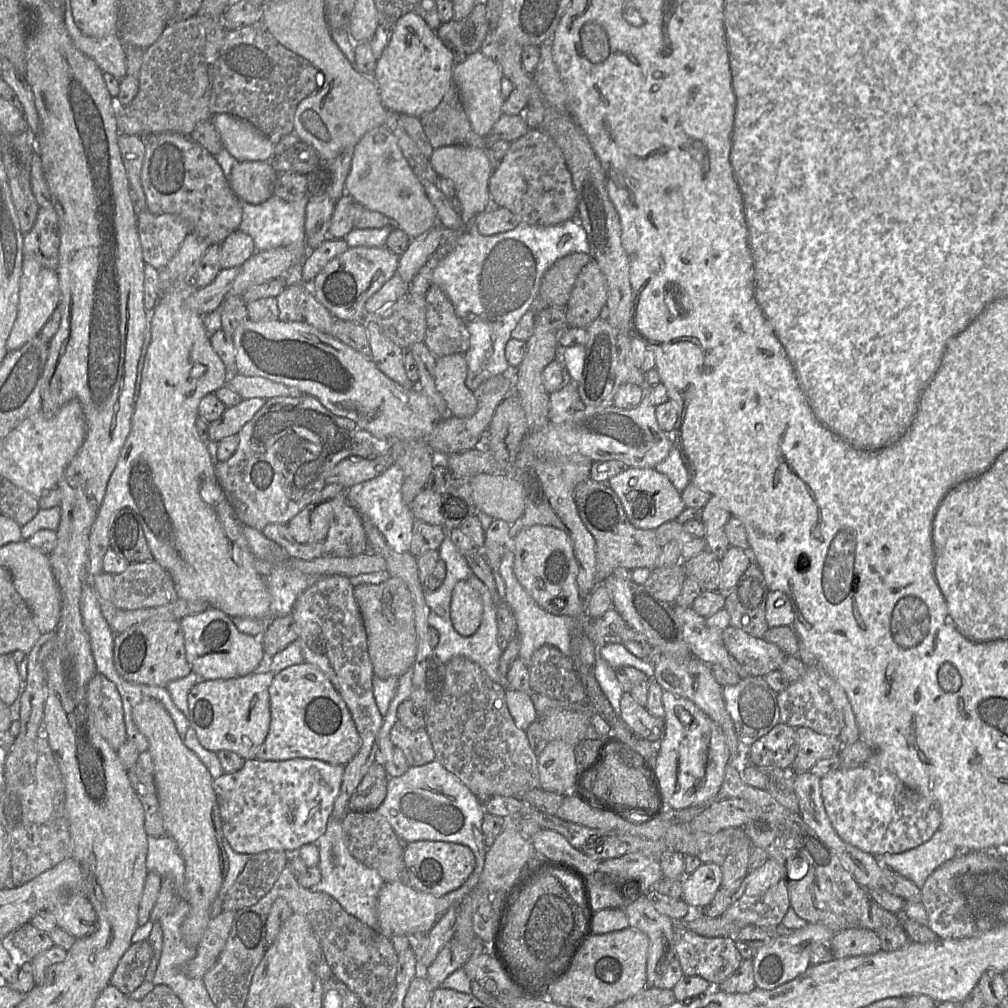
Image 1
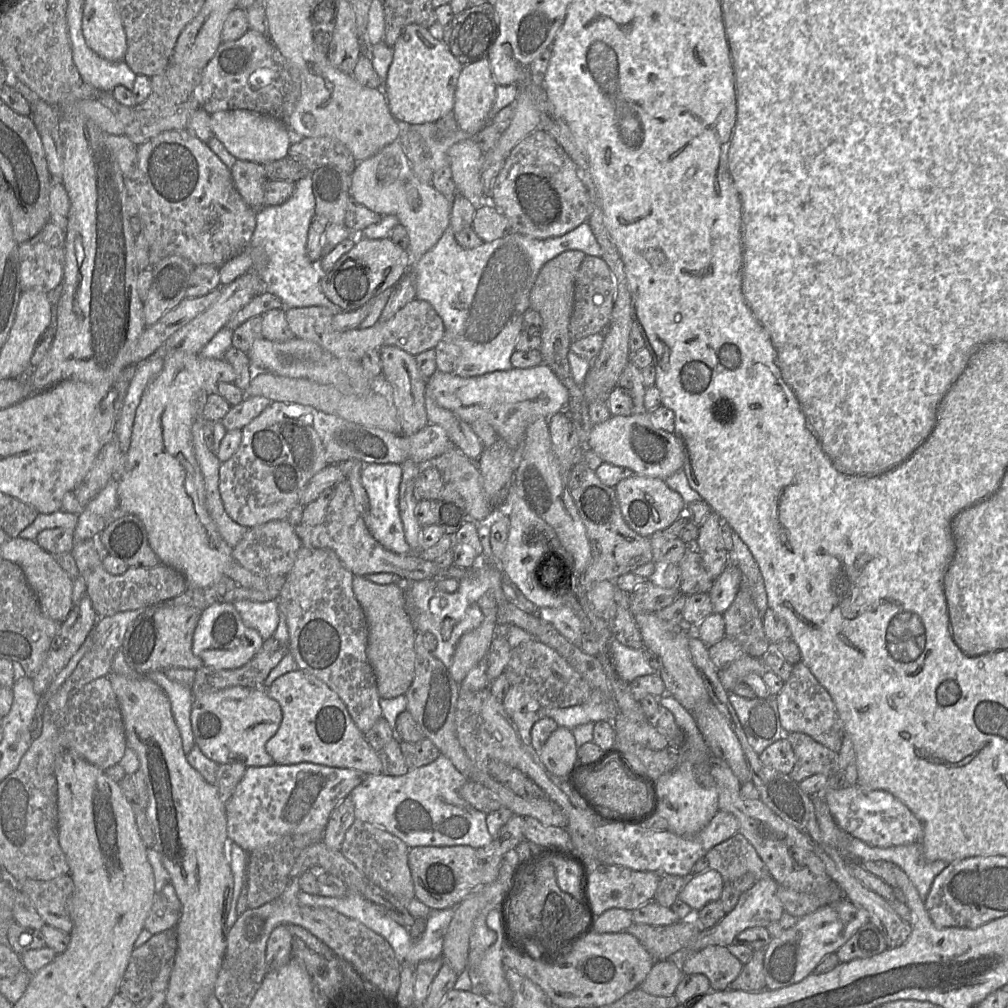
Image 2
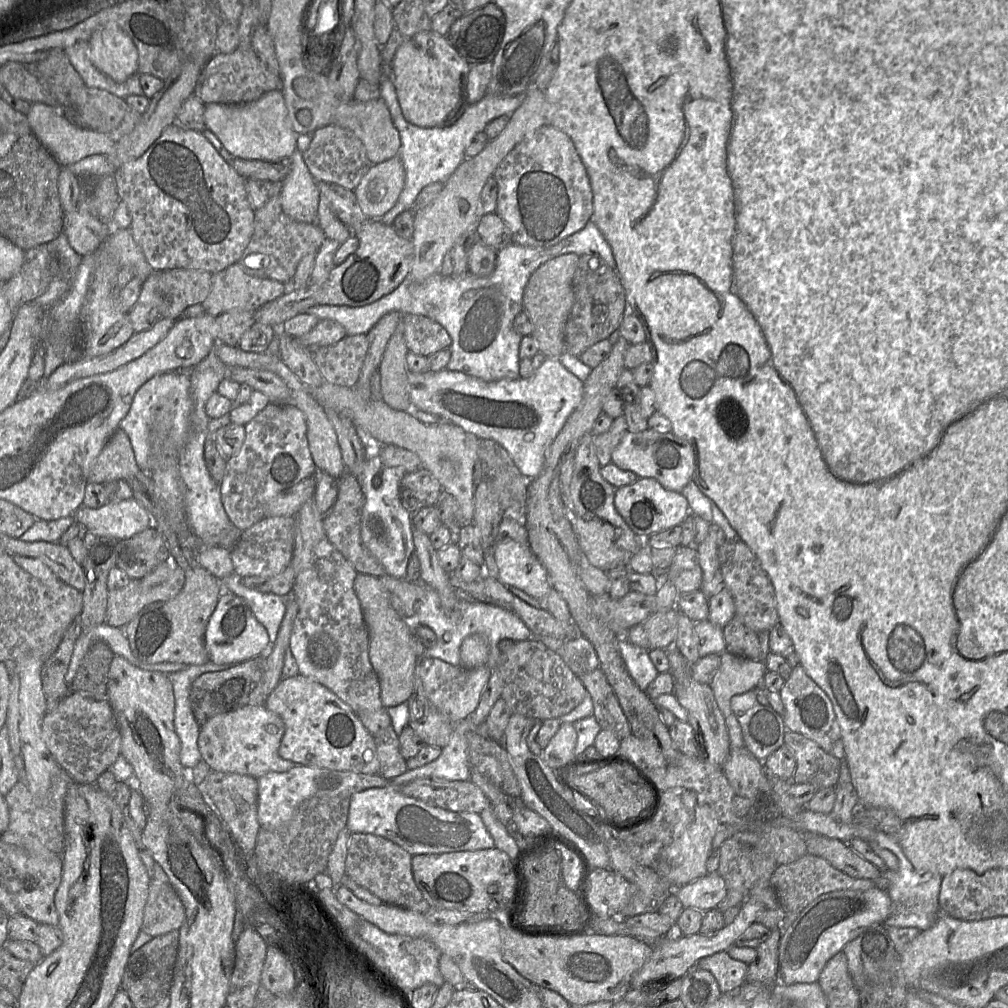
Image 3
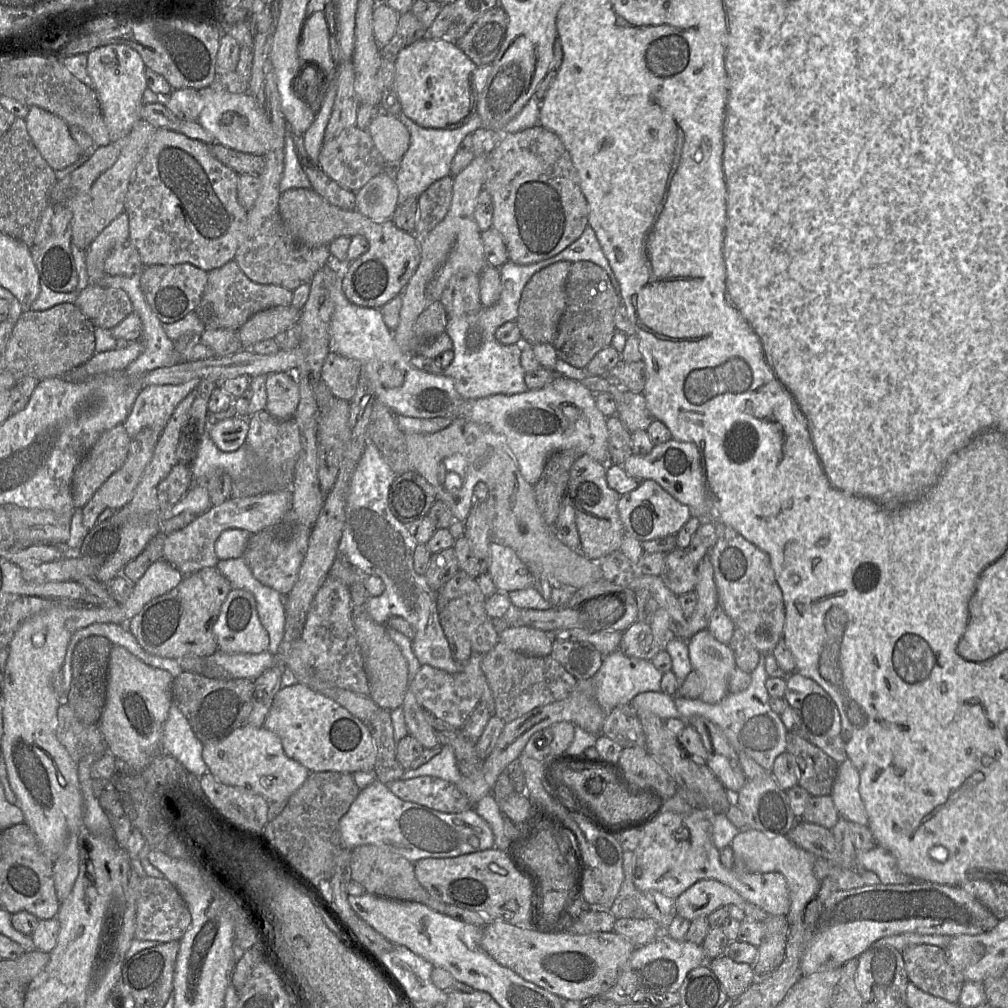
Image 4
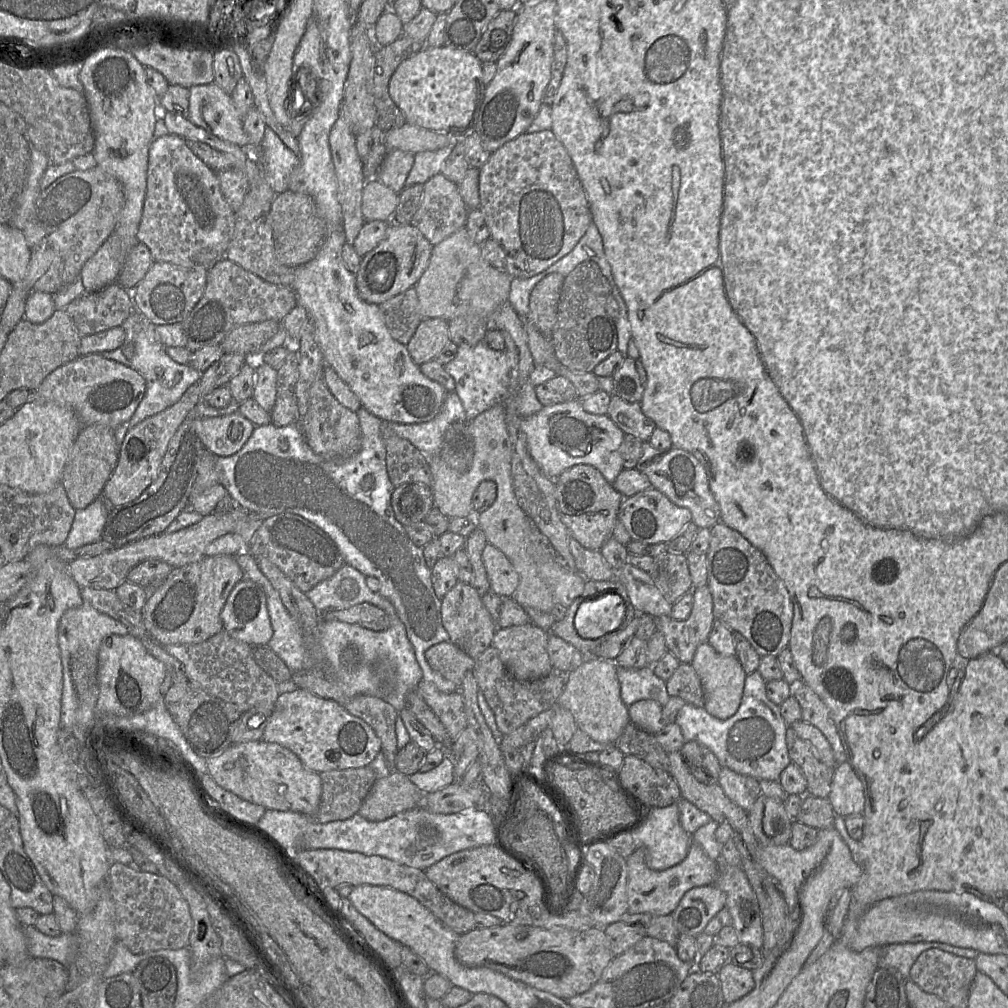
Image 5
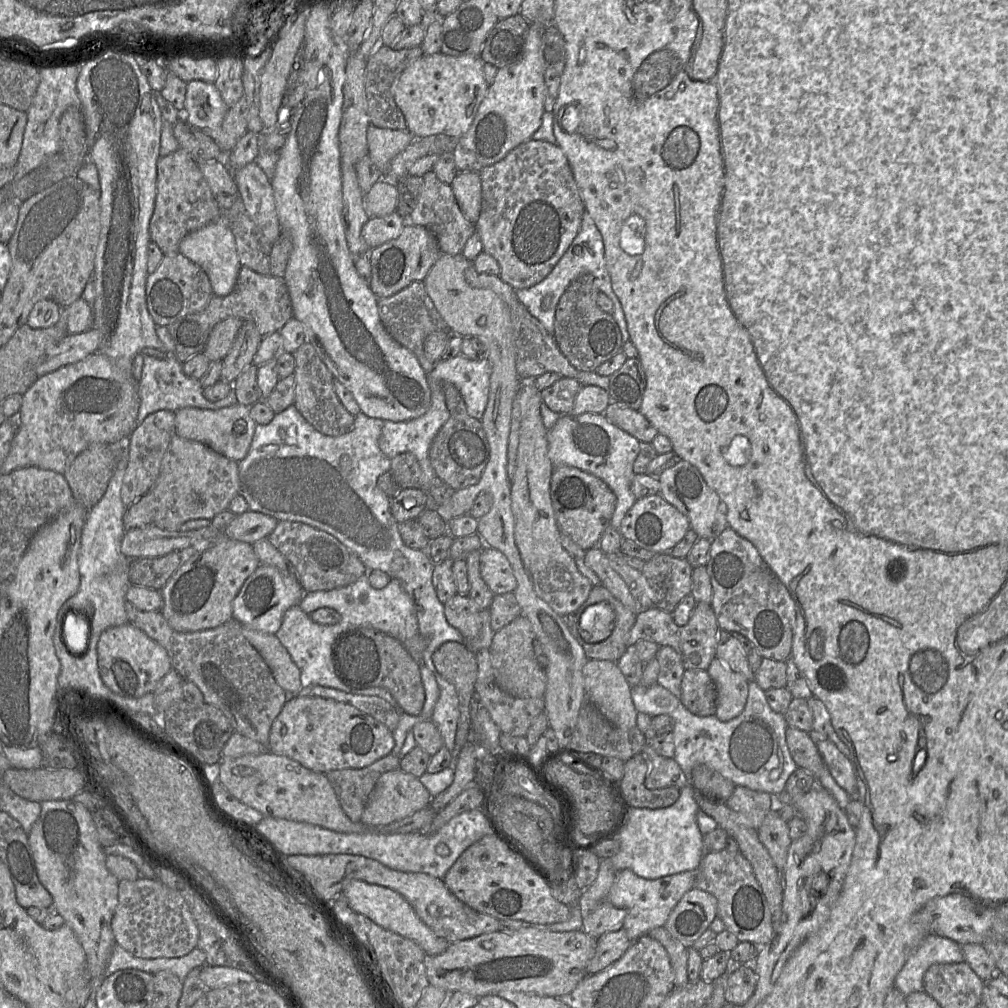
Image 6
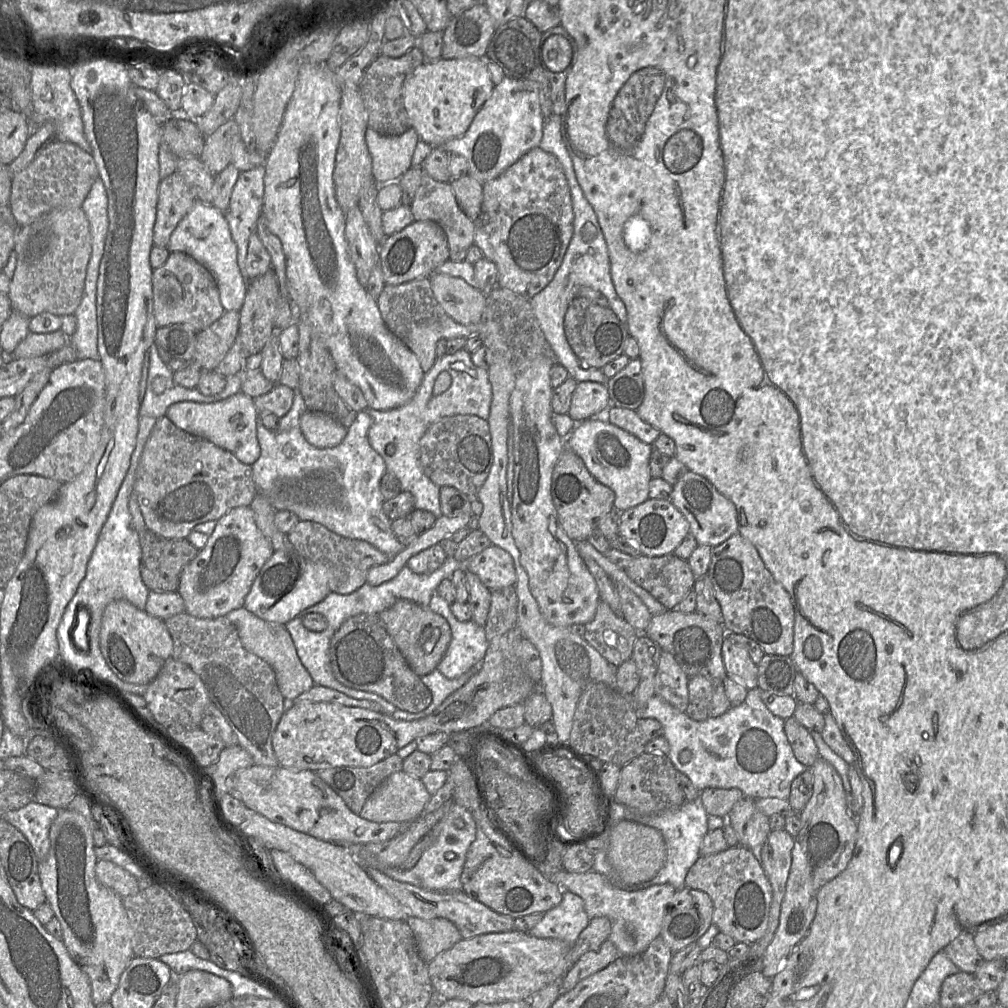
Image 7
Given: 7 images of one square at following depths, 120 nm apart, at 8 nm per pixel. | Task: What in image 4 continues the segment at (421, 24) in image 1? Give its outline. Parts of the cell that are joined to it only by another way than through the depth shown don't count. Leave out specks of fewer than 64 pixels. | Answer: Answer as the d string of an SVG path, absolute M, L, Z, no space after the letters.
M422 38L400 50L395 62L394 81L401 111L423 128L456 129L478 114L479 93L474 74L478 66L446 39Z

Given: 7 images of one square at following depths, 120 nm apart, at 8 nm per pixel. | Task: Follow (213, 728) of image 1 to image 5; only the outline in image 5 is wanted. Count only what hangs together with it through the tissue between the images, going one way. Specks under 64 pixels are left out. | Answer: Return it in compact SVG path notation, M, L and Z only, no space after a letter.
M264 740L231 744L221 754L207 759L207 773L215 782L240 798L266 809L315 816L322 784L318 772L308 769L288 748Z

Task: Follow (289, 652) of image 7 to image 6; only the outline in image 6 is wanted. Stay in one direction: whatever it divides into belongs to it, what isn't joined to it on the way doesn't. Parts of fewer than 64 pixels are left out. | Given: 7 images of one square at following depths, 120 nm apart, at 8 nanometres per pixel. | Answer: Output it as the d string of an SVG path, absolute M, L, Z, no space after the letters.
M242 626L242 632L261 655L277 684L288 694L297 695L303 687L300 670L276 635L246 626Z

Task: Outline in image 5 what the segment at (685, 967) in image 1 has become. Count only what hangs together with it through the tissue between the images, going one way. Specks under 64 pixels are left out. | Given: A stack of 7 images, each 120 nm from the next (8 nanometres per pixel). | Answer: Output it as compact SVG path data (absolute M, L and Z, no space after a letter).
M726 963L717 973L725 1004L735 1002L747 995L755 986L750 969Z

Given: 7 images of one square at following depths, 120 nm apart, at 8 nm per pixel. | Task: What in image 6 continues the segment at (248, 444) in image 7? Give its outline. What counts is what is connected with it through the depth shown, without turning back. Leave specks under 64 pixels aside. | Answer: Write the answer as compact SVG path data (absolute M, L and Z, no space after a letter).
M239 403L218 410L189 407L175 411L175 427L179 436L201 442L236 462L246 457L256 425L249 414L249 407Z

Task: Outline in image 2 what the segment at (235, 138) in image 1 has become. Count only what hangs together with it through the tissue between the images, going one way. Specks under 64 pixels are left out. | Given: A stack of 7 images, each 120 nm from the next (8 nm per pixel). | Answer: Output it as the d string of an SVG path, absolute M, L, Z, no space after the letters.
M246 109L217 111L210 114L210 126L213 135L238 160L264 165L287 156L291 146L289 127L286 124L272 116Z

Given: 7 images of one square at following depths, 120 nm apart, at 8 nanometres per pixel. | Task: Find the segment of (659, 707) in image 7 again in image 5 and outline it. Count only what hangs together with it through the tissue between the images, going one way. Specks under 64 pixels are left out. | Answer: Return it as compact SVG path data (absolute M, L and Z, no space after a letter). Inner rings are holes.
M617 666L617 678L621 699L627 707L645 699L654 700L664 707L670 699L666 682L657 677L650 666L641 669ZM758 670L746 676L740 706L730 718L720 720L710 715L704 707L686 703L679 710L675 722L680 726L685 742L696 741L705 746L715 755L722 767L727 767L738 774L751 776L757 780L778 781L781 772L791 763L786 744L788 725L781 716L779 706L768 699L766 681Z

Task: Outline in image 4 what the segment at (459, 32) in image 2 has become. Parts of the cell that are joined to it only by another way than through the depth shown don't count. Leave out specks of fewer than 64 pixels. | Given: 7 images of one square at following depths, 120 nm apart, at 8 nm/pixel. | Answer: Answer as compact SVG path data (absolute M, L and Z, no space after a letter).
M495 6L483 13L455 43L478 67L492 64L507 28L507 13Z

